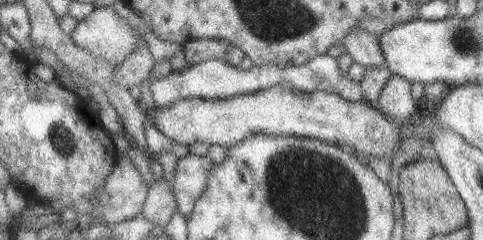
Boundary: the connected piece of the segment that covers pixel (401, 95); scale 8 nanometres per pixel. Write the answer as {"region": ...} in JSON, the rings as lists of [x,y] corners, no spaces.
{"region":[[[390,75],[379,93],[374,107],[390,121],[401,122],[413,112],[416,100],[409,93],[410,82]]]}

